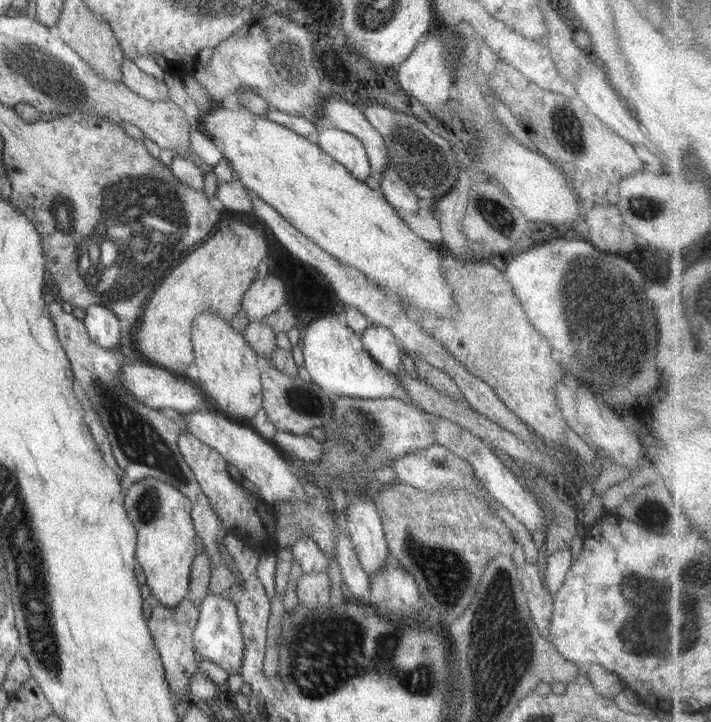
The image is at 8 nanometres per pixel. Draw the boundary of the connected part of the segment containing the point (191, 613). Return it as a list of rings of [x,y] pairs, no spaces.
[[[183,599],[178,606],[170,608],[164,604],[158,604],[154,609],[147,625],[152,635],[155,647],[161,656],[168,688],[172,692],[173,700],[178,703],[182,696],[188,692],[188,684],[191,676],[198,670],[199,655],[194,650],[193,632],[198,620],[198,606]]]

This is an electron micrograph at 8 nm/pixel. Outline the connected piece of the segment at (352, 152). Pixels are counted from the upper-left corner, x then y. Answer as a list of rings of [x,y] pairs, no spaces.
[[[332,126],[320,130],[317,141],[317,146],[346,167],[356,180],[366,182],[366,179],[372,175],[365,145],[358,137]]]

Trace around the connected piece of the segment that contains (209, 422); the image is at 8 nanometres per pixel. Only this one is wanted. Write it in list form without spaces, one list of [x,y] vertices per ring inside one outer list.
[[[161,409],[161,412],[164,413],[165,415],[168,415],[170,417],[174,417],[174,415],[182,415],[184,417],[184,423],[186,423],[186,430],[190,433],[193,434],[196,438],[200,439],[201,442],[204,442],[207,446],[210,446],[211,448],[214,448],[223,458],[226,460],[226,463],[233,464],[240,472],[241,475],[244,478],[245,484],[250,486],[254,493],[258,496],[258,500],[262,501],[265,503],[267,506],[275,506],[275,503],[278,500],[284,500],[284,502],[291,502],[292,500],[304,500],[306,502],[306,491],[304,491],[304,485],[300,483],[300,479],[298,479],[298,476],[292,472],[290,469],[291,466],[291,461],[287,456],[284,456],[282,452],[272,443],[271,440],[265,439],[258,433],[255,429],[253,428],[247,428],[244,426],[239,426],[238,424],[234,424],[234,422],[230,422],[228,420],[227,416],[224,416],[222,414],[219,414],[218,412],[212,411],[212,410],[198,410],[198,412],[190,412],[190,414],[179,414],[178,412],[175,412],[172,409]]]

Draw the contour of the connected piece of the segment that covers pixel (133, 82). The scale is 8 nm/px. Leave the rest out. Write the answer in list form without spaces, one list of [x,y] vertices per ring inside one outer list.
[[[123,59],[121,81],[132,92],[150,101],[162,101],[169,98],[166,83],[146,74],[132,59]]]

